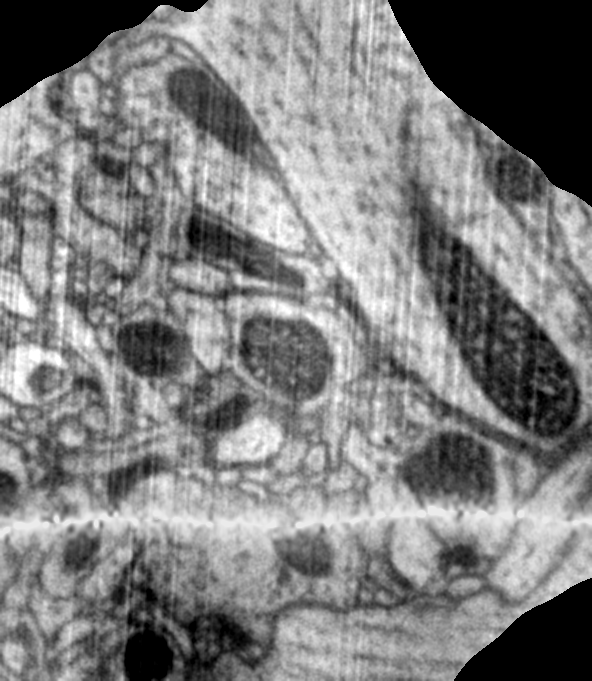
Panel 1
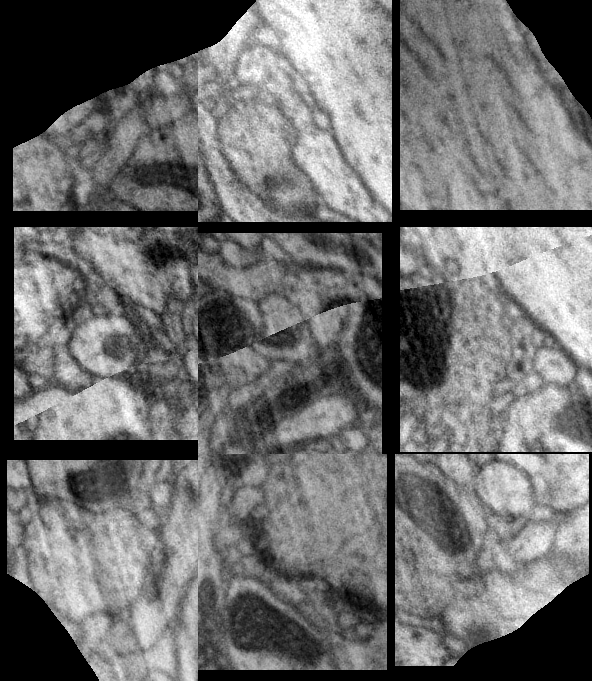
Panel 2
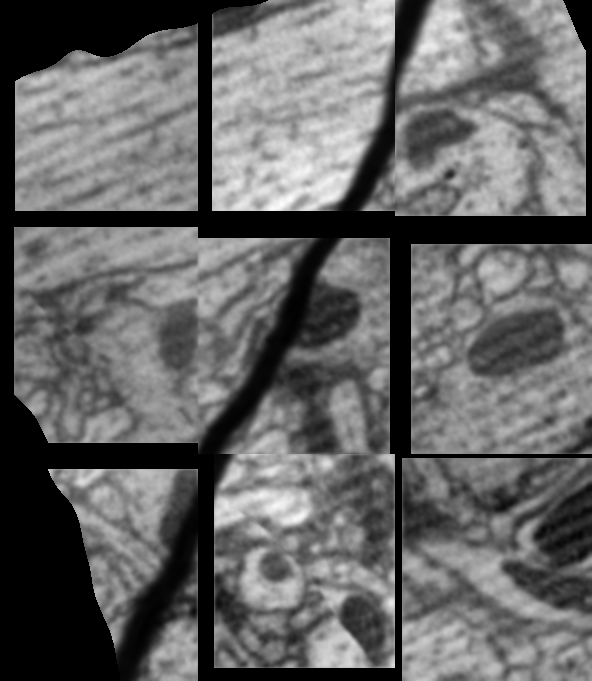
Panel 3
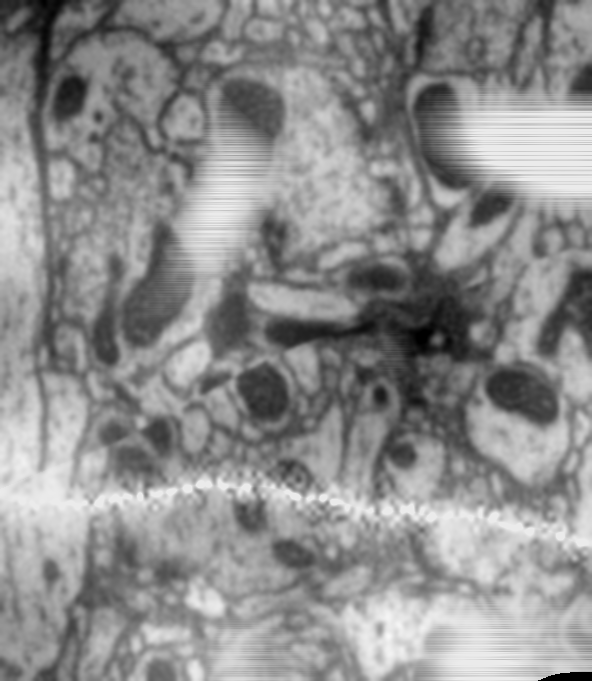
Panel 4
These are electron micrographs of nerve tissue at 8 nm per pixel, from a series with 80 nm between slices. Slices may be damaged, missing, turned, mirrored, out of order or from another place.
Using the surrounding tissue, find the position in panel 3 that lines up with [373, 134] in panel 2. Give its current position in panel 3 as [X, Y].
[156, 234]

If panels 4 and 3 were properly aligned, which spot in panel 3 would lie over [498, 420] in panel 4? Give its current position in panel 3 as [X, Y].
[351, 649]

